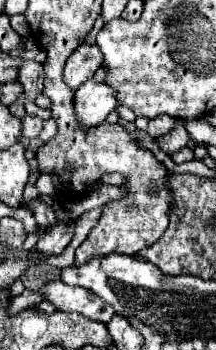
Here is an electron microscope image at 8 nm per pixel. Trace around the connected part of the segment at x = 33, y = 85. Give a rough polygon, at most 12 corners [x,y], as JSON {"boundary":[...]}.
{"boundary":[[22,60],[18,80],[24,98],[42,94],[42,64]]}

